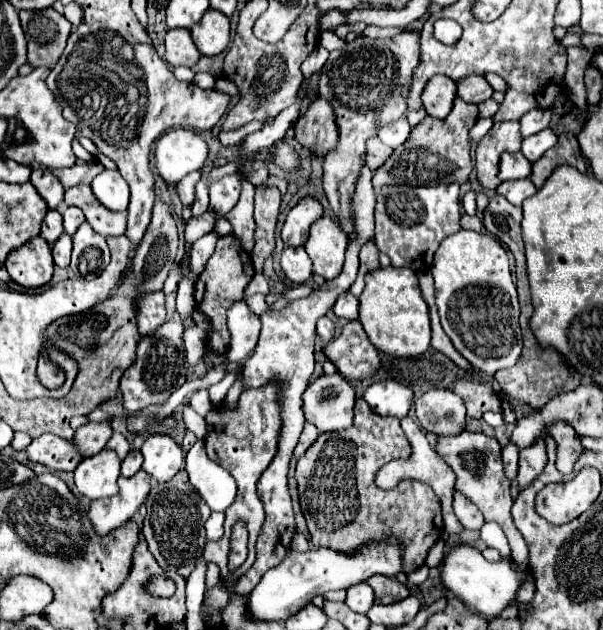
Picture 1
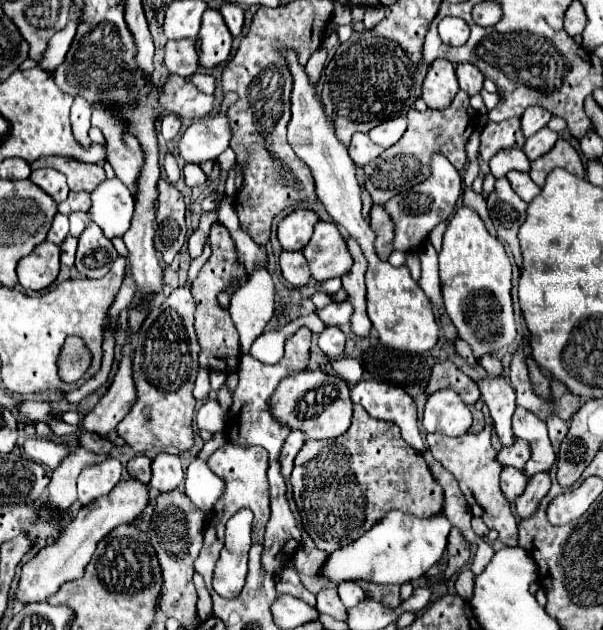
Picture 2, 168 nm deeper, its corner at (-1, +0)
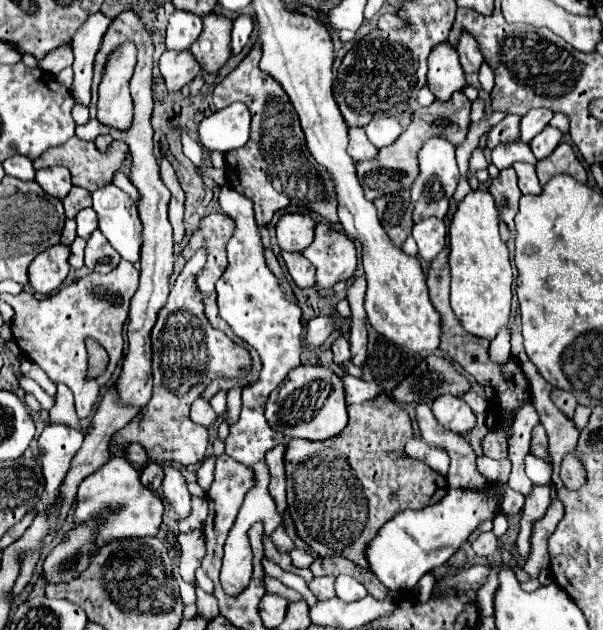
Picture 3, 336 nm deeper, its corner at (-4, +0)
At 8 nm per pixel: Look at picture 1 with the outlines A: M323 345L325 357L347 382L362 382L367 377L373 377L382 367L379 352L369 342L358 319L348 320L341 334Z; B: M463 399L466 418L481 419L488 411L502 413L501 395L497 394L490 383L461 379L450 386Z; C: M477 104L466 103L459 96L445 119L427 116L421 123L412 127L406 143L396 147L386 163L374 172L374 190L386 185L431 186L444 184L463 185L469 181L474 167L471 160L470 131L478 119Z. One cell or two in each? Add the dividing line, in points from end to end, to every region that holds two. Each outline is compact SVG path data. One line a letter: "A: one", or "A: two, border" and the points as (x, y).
A: one
B: one
C: one

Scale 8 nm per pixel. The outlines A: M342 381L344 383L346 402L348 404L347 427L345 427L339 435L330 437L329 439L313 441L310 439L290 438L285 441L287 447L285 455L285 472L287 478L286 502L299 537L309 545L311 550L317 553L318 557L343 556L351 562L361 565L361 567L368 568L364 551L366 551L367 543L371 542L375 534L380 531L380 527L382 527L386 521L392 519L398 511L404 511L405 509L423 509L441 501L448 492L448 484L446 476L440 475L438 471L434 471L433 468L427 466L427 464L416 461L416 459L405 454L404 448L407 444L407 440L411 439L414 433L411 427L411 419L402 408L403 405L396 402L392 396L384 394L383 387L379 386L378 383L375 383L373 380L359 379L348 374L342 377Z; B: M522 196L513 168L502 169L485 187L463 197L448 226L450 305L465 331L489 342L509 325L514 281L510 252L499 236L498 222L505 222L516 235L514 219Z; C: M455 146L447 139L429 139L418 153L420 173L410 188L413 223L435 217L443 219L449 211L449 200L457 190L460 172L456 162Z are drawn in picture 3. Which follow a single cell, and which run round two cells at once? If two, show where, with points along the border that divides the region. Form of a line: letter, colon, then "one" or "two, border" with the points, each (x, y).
A: two, border (383, 394), (380, 394), (372, 401), (348, 405)
B: two, border (485, 187), (493, 199), (499, 220)
C: one

